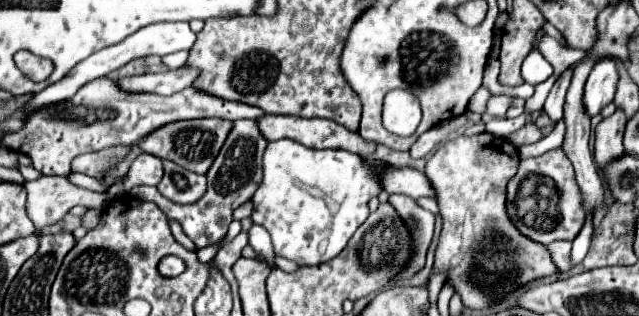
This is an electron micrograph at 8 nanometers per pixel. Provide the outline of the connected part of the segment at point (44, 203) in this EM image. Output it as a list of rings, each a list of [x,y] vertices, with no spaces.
[[[39,177],[35,181],[27,181],[23,187],[27,191],[27,215],[37,229],[61,221],[75,205],[105,209],[109,203],[107,195],[81,189],[69,183],[67,177]]]

